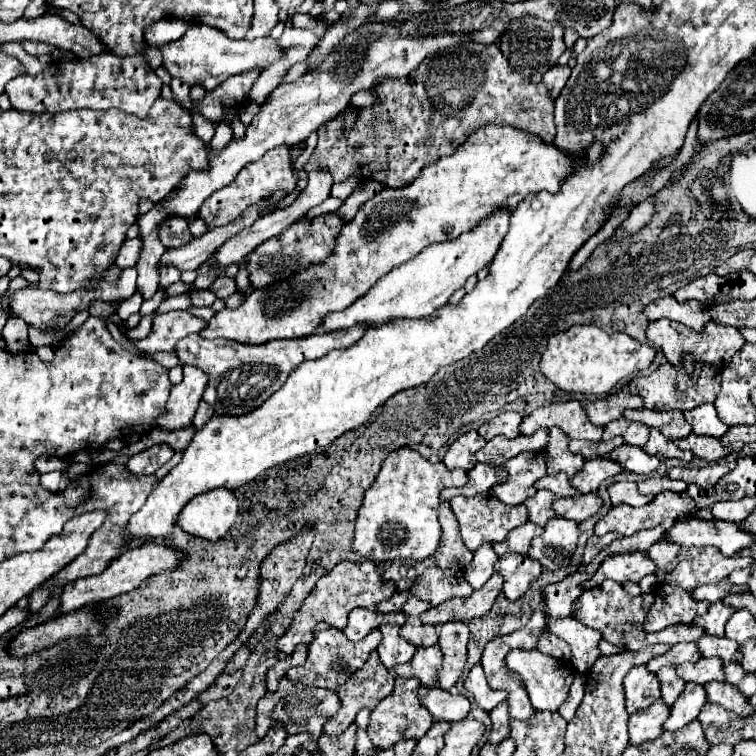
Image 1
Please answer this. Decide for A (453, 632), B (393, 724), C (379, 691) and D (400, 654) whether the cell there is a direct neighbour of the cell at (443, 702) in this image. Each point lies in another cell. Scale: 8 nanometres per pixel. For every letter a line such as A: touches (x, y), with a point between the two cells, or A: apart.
A: touches (444, 689)
B: touches (423, 705)
C: apart
D: apart

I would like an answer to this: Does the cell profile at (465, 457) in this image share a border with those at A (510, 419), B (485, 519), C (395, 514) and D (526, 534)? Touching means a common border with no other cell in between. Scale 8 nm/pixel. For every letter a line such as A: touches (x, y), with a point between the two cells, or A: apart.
A: touches (480, 436)
B: apart
C: touches (453, 468)
D: apart

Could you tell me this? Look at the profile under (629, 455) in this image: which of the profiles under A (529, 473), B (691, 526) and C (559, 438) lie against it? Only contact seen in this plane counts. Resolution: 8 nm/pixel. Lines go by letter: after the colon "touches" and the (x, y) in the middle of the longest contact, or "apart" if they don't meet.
A: apart
B: apart
C: apart

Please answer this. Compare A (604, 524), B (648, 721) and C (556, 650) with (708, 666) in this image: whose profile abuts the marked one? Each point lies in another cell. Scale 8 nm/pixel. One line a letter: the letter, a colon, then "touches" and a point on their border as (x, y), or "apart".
A: apart
B: apart
C: apart

